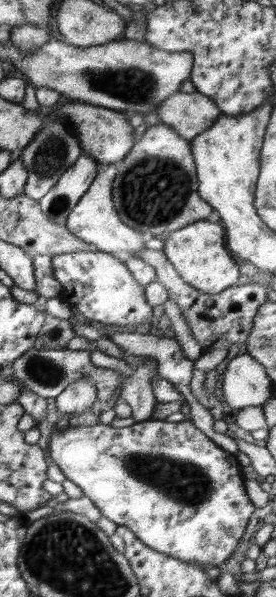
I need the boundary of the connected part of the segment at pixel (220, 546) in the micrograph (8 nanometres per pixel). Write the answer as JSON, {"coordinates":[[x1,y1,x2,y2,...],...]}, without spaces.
{"coordinates":[[150,418,123,428,115,428,111,425,98,423,94,426,82,425,62,431,56,430,55,425,48,445,50,458,52,458,54,464,60,467,60,470,62,470,68,480,72,480,74,484,77,484,82,489,83,493,99,508,102,515,117,525,129,528,146,546,158,550,162,554,178,558,178,560,184,560,187,563,198,562,198,564,208,564,208,566,220,566,222,562,226,562,238,548,238,542,240,542,240,538,242,538,246,530,246,524,248,524,252,512,256,510,256,507,250,501,248,493,246,493,245,470,242,469,240,462,236,459,236,455,216,445,208,436,204,435,202,431,193,425,191,419,173,423,164,419]]}

